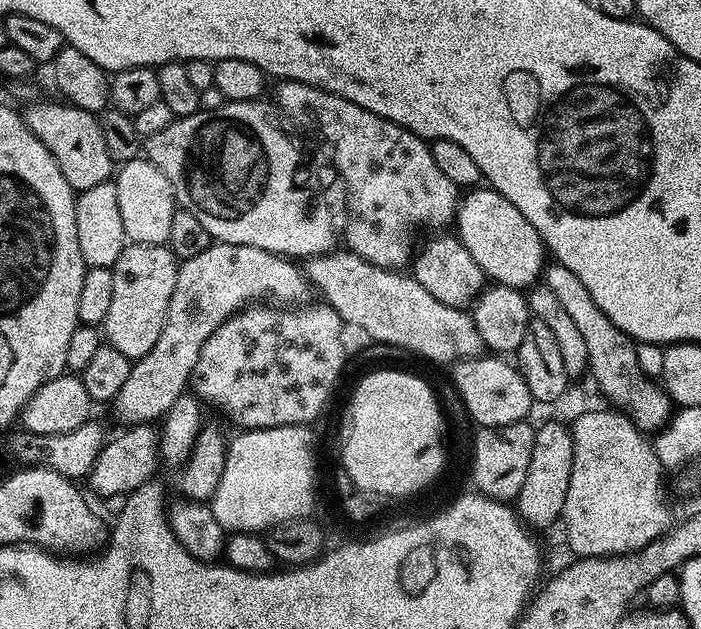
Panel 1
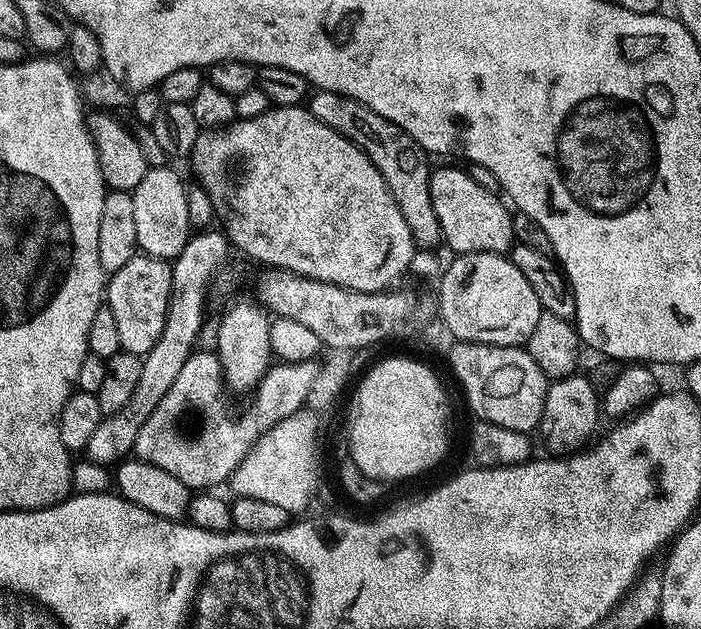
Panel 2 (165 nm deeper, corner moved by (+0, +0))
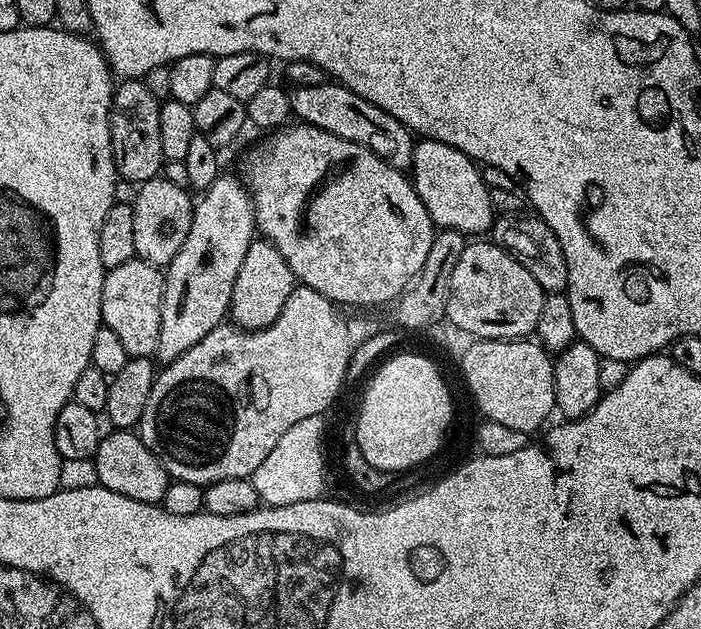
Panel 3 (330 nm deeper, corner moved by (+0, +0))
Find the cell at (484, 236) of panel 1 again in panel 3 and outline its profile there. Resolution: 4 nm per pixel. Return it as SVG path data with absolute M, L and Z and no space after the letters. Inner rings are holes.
M417 139L416 149L412 152L410 176L416 185L418 198L422 198L422 206L426 206L437 229L463 232L468 238L479 237L491 229L493 193L480 176L477 161L462 154L462 150L446 146L446 142Z

